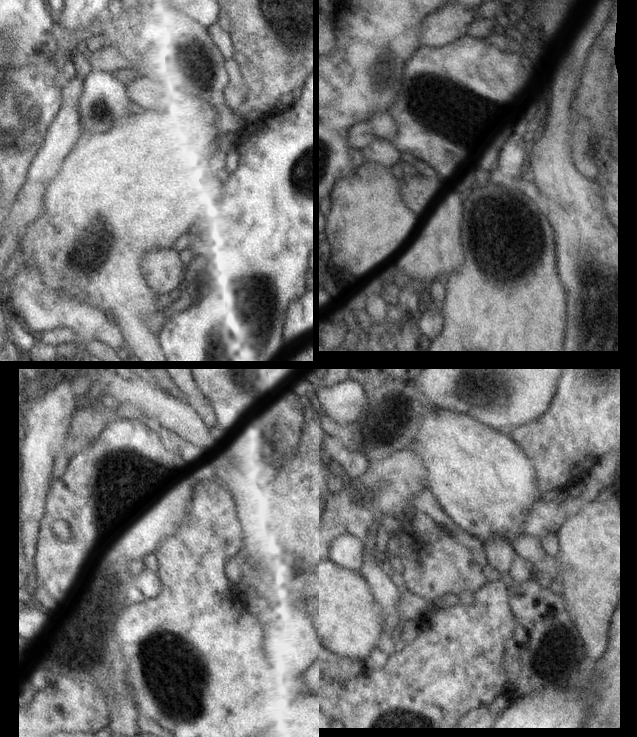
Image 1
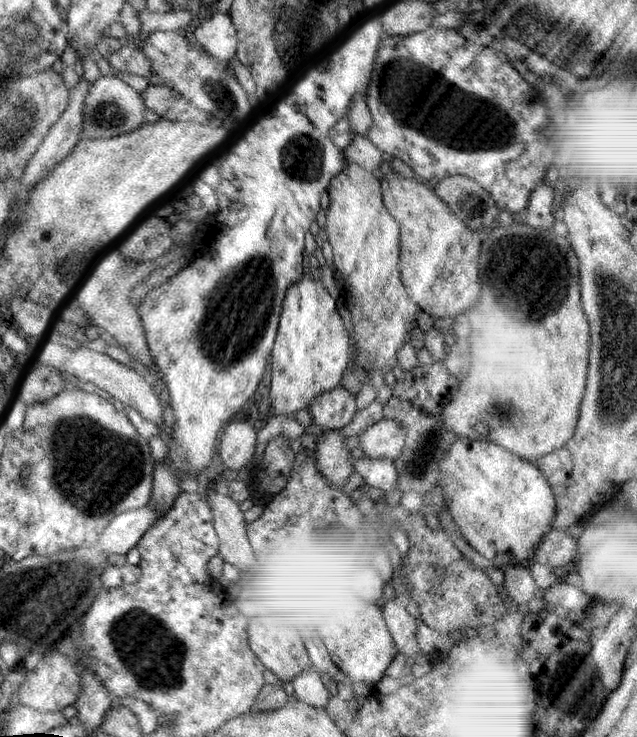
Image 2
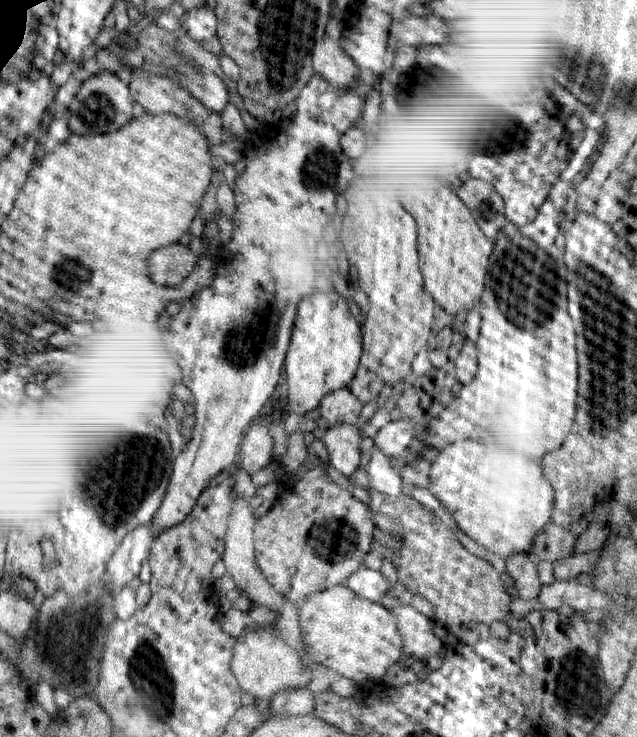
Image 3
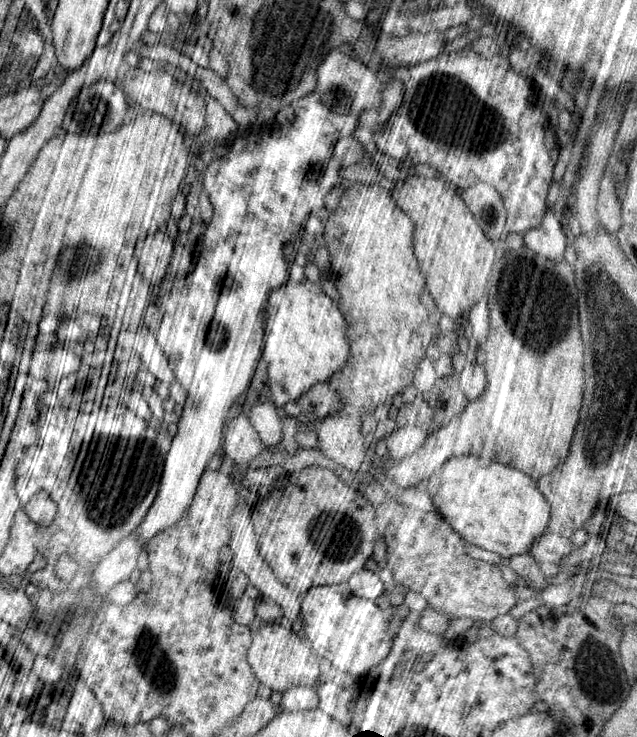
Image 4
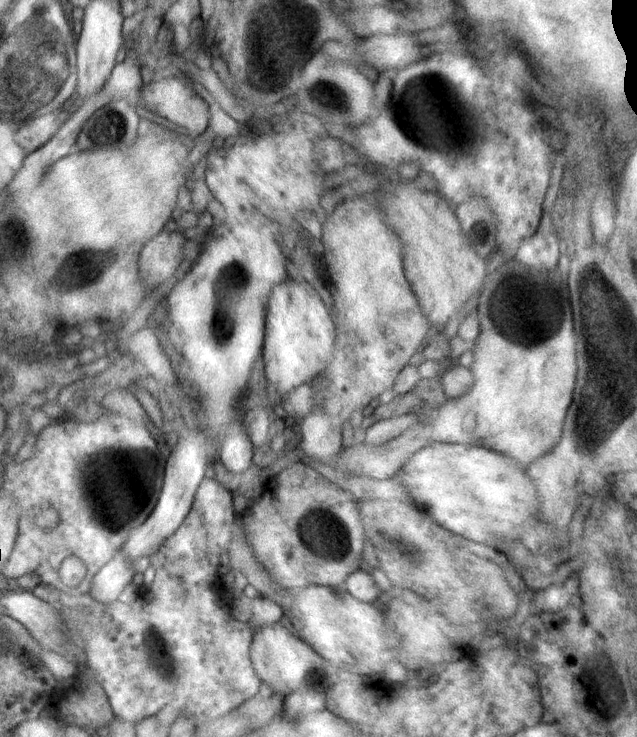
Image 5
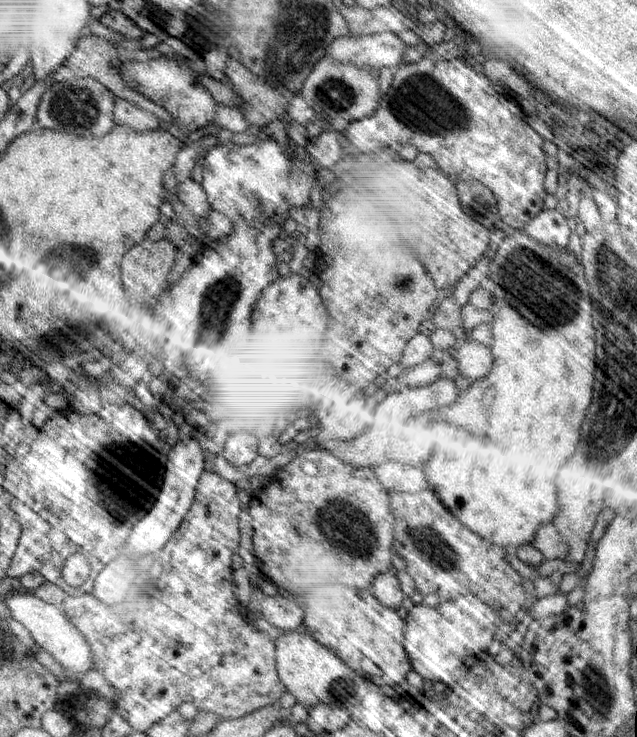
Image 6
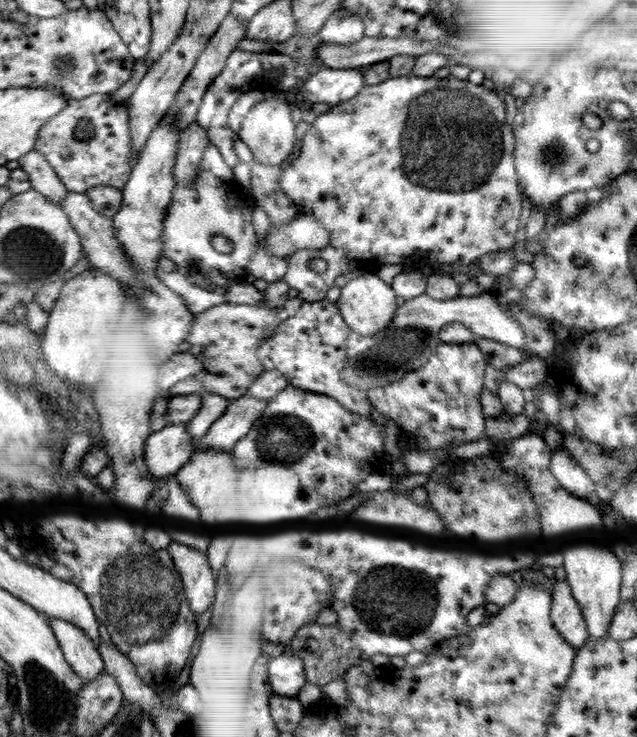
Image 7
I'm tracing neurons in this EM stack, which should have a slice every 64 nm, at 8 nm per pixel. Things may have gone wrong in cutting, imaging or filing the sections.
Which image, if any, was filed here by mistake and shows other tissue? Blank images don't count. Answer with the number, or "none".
7

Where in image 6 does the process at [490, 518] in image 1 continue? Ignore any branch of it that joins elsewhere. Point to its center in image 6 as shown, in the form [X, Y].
[493, 489]

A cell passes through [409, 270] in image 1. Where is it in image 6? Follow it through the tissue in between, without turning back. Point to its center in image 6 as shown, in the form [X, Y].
[425, 205]

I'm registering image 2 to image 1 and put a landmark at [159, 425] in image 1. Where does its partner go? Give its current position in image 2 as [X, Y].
[112, 397]

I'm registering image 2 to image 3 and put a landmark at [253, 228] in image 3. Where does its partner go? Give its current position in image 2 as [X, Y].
[239, 204]

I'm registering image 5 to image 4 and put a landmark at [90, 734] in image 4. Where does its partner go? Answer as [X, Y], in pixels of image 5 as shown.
[100, 730]

